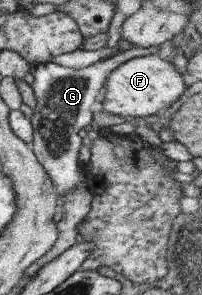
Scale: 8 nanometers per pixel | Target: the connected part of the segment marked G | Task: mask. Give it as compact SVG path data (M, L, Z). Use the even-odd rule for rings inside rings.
M110 56L81 69L72 69L49 61L32 65L28 70L33 76L30 87L35 98L35 106L29 118L32 126L29 147L50 178L51 186L57 194L58 208L53 217L55 222L62 215L62 196L85 180L83 168L81 171L77 169L77 163L80 164L78 152L85 144L82 128L90 123L91 113L100 98L104 80L114 67Z

